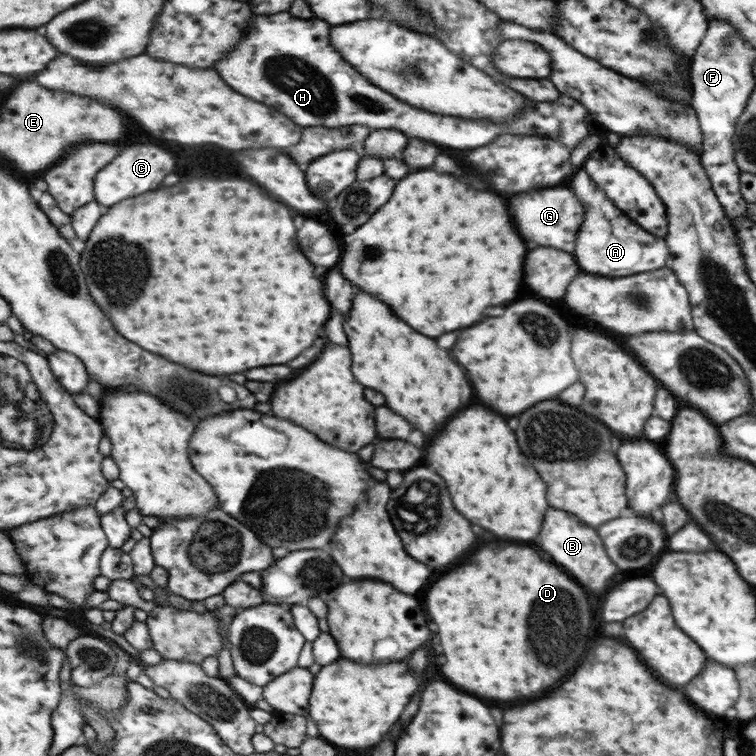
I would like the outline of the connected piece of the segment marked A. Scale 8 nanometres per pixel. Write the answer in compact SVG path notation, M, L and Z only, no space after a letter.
M581 168L577 169L574 176L567 184L572 191L577 190L576 198L585 206L581 238L577 238L577 248L573 250L581 270L601 276L631 276L666 266L669 255L663 238L649 234L624 211L617 209L604 192L597 190L596 183L591 182L589 175Z

